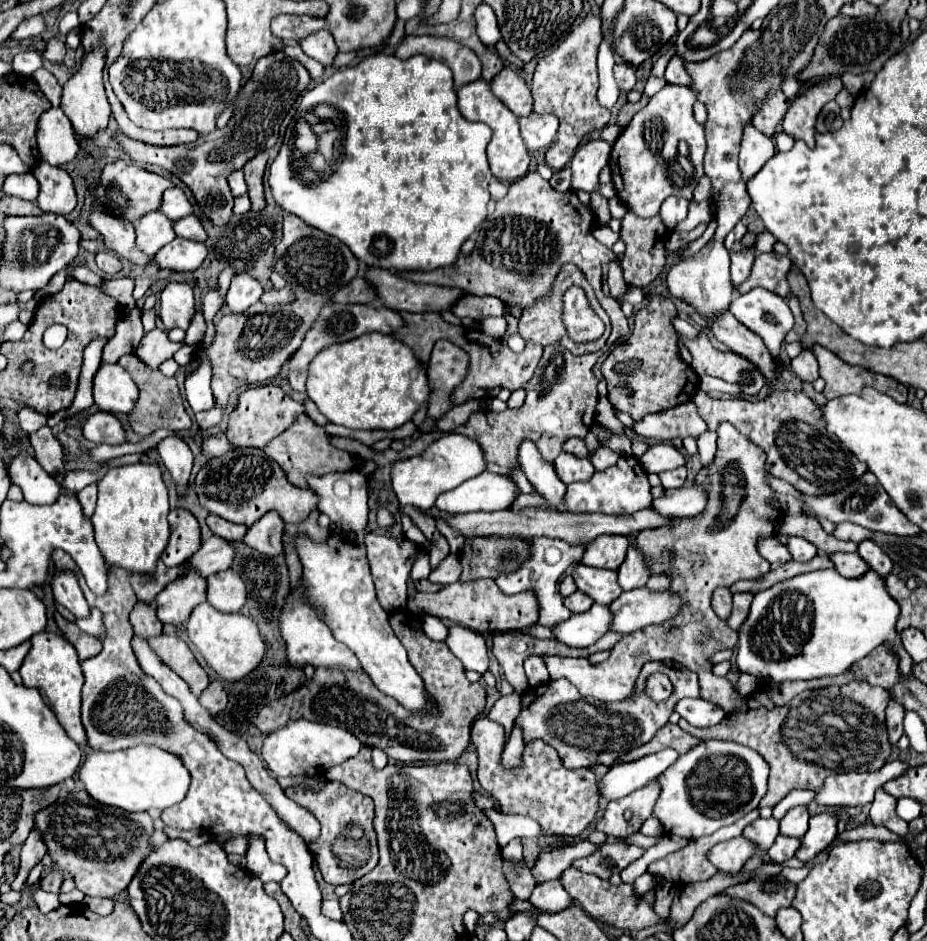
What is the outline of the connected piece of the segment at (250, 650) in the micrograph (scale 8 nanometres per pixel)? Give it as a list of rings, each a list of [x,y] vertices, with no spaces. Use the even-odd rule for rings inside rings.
[[[202,602],[194,608],[186,622],[186,632],[190,642],[198,648],[206,664],[224,680],[234,682],[242,680],[242,676],[248,676],[252,668],[258,668],[264,656],[264,642],[260,638],[258,626],[254,620],[242,616],[242,614],[224,614],[212,608],[208,602]]]

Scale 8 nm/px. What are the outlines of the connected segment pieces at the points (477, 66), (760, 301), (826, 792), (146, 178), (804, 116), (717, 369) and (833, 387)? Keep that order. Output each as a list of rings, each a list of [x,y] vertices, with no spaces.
[[[406,36],[396,48],[396,56],[400,60],[408,60],[416,54],[424,54],[434,60],[444,60],[454,72],[454,88],[482,78],[482,64],[478,56],[470,48],[454,40],[434,36]]]
[[[754,288],[748,294],[736,296],[730,304],[730,312],[752,332],[756,332],[770,354],[778,358],[784,348],[784,338],[794,326],[794,316],[778,294],[766,292],[764,288]]]
[[[896,758],[888,760],[878,772],[842,772],[826,778],[824,786],[816,792],[816,802],[824,806],[866,806],[874,800],[874,792],[886,782],[906,774],[910,766]]]
[[[118,160],[118,162],[112,162],[112,164],[104,166],[104,170],[102,170],[102,184],[98,188],[98,196],[108,204],[110,210],[114,210],[116,214],[120,214],[126,220],[136,224],[138,218],[142,218],[146,212],[158,210],[162,192],[166,188],[170,188],[170,186],[174,186],[170,180],[166,180],[166,178],[162,178],[158,174],[152,174],[152,172],[136,166],[134,162]]]
[[[828,76],[818,82],[812,82],[802,96],[792,100],[790,110],[784,116],[784,132],[794,140],[804,140],[808,148],[814,148],[814,134],[816,134],[816,118],[822,106],[836,98],[842,90],[842,80],[838,76]]]
[[[700,332],[700,338],[694,342],[688,342],[686,348],[692,354],[692,368],[698,376],[710,374],[716,378],[722,378],[726,382],[738,384],[744,394],[758,394],[764,386],[764,376],[750,364],[750,360],[736,356],[736,352],[720,352],[716,350],[714,358],[708,358],[708,344],[706,334]]]
[[[820,344],[810,348],[820,364],[820,376],[826,382],[824,396],[836,398],[844,394],[860,394],[866,386],[876,386],[876,374],[870,374],[866,368],[856,368],[842,362],[836,354]]]

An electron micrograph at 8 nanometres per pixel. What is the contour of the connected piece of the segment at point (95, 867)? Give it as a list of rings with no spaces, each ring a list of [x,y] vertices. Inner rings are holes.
[[[86,790],[60,796],[58,802],[36,812],[34,830],[42,836],[54,864],[70,874],[86,896],[114,898],[124,892],[142,860],[154,850],[150,834],[154,824],[148,812],[130,814],[114,806],[102,806]]]

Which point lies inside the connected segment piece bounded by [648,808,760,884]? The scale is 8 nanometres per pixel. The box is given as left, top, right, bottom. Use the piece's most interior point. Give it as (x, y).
(689, 864)

